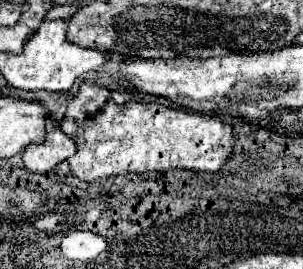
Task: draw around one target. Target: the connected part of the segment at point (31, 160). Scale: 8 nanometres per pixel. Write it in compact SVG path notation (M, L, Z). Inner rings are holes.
M48 124L44 144L30 144L22 152L22 162L30 172L48 172L76 152L76 144L54 124Z

